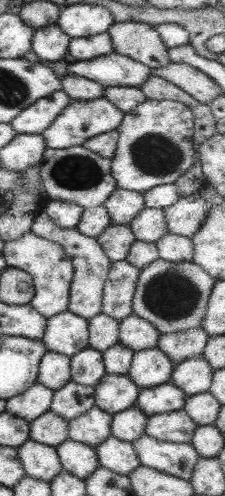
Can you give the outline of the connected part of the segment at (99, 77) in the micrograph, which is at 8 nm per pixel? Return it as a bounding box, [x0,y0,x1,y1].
[65,51,150,88]

